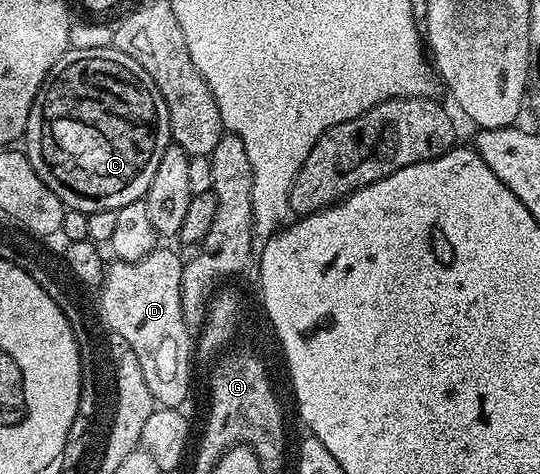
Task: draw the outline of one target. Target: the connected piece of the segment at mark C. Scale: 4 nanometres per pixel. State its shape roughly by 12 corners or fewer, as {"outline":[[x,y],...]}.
{"outline":[[69,47],[22,144],[65,209],[144,199],[171,134],[150,74]]}

